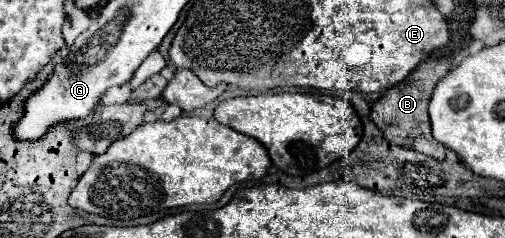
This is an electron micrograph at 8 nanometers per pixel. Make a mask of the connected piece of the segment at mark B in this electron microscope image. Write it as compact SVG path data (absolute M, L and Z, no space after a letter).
M426 58L422 64L418 64L418 68L414 68L414 72L410 72L410 76L406 76L406 80L402 80L402 84L388 88L384 92L384 96L380 96L372 104L370 116L372 116L374 124L382 130L382 134L388 142L402 146L402 148L416 150L416 152L432 156L436 160L444 160L446 148L442 144L438 144L430 132L428 100L430 100L432 90L438 84L438 80L444 74L448 74L450 66L452 66L452 58Z

